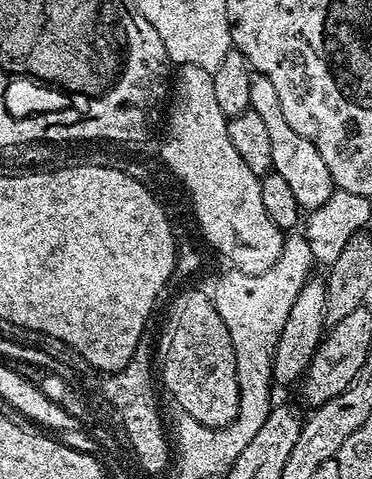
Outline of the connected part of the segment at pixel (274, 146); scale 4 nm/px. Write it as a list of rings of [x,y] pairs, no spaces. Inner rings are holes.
[[[261,75],[252,77],[252,105],[251,111],[262,117],[265,128],[270,131],[270,155],[274,164],[274,173],[286,180],[290,193],[294,193],[295,200],[305,212],[312,212],[330,200],[334,184],[330,177],[330,169],[322,161],[322,153],[318,153],[316,146],[302,133],[290,129],[290,121],[282,117],[282,104],[278,102],[278,93],[274,93],[274,85]]]

